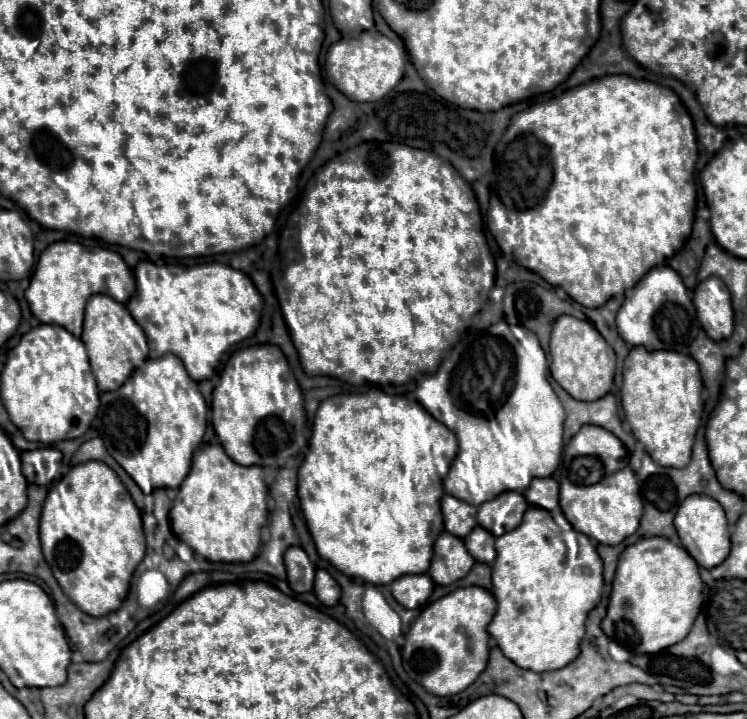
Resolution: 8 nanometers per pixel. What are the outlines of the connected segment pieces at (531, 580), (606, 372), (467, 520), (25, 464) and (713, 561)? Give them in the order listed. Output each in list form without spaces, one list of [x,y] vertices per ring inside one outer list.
[[[530,507],[516,529],[496,539],[496,561],[492,565],[492,595],[498,607],[488,625],[490,637],[496,639],[500,651],[520,669],[544,673],[566,667],[580,655],[580,641],[586,633],[588,613],[600,603],[600,575],[602,559],[596,553],[596,547],[586,535],[572,531],[560,509],[548,513],[542,507]]]
[[[560,315],[554,321],[554,329],[552,329],[550,357],[552,357],[552,363],[550,363],[552,377],[574,399],[596,401],[610,391],[614,369],[616,369],[616,355],[590,321],[576,319],[572,315]]]
[[[452,495],[442,497],[442,513],[446,529],[456,537],[466,537],[476,527],[476,507]]]
[[[42,447],[36,451],[22,451],[22,473],[28,483],[48,485],[60,475],[62,467],[62,453],[54,447]]]
[[[690,495],[678,509],[674,527],[678,531],[678,537],[684,545],[684,549],[696,559],[696,563],[704,569],[712,569],[720,565],[730,551],[730,531],[728,531],[728,521],[724,515],[724,509],[720,503],[716,503],[708,495]]]

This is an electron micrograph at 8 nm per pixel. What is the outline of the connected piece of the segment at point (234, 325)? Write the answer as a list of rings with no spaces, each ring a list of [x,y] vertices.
[[[142,261],[136,265],[136,295],[126,303],[150,341],[150,357],[156,359],[164,353],[174,353],[184,361],[194,381],[210,379],[226,349],[258,329],[262,295],[248,275],[222,263],[196,267],[158,267],[150,263]]]

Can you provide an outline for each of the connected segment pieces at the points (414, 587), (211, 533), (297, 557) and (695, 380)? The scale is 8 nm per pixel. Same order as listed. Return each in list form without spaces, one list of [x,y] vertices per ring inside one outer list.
[[[426,573],[424,575],[402,575],[390,587],[392,587],[394,599],[406,609],[424,607],[434,591],[434,583]]]
[[[204,445],[194,453],[192,469],[170,509],[172,531],[208,561],[248,563],[260,549],[260,533],[268,517],[268,487],[262,467],[238,465],[222,445]]]
[[[290,547],[284,555],[284,565],[288,571],[288,583],[294,593],[312,591],[316,567],[310,563],[310,559],[302,547]]]
[[[634,347],[624,359],[620,393],[626,421],[652,461],[662,467],[686,467],[704,409],[698,363],[684,353],[646,351],[644,347]]]

